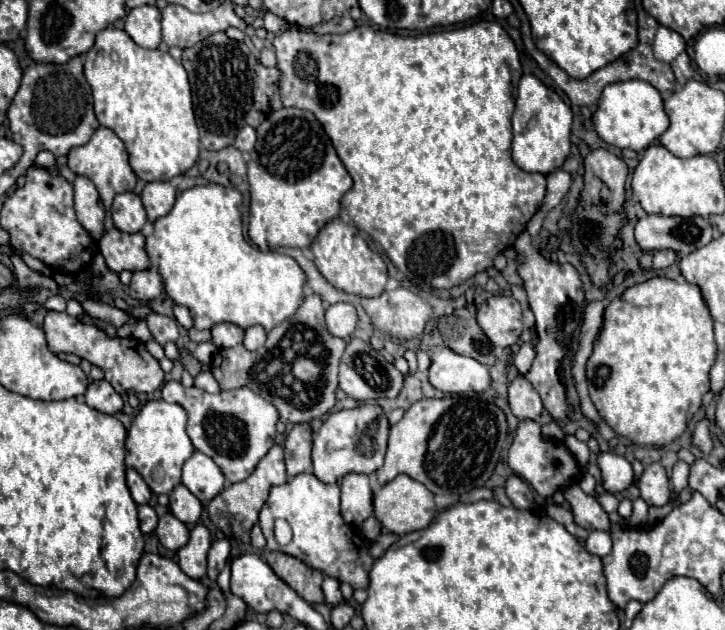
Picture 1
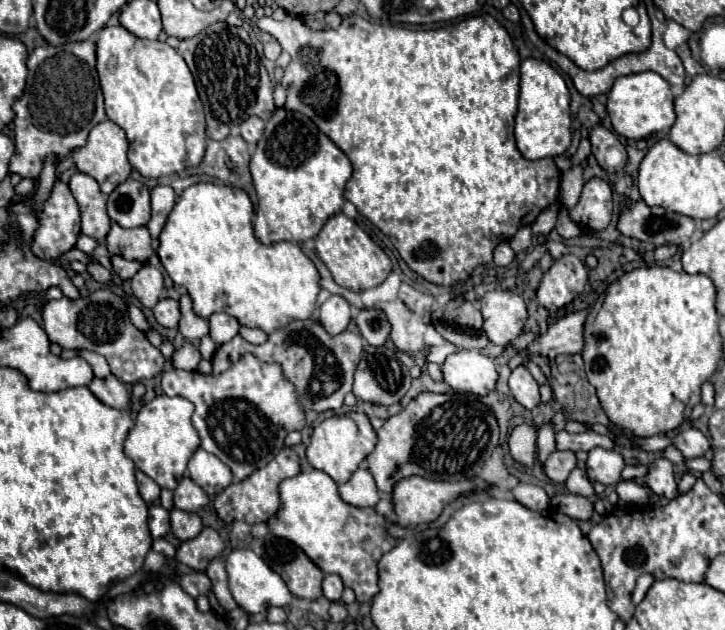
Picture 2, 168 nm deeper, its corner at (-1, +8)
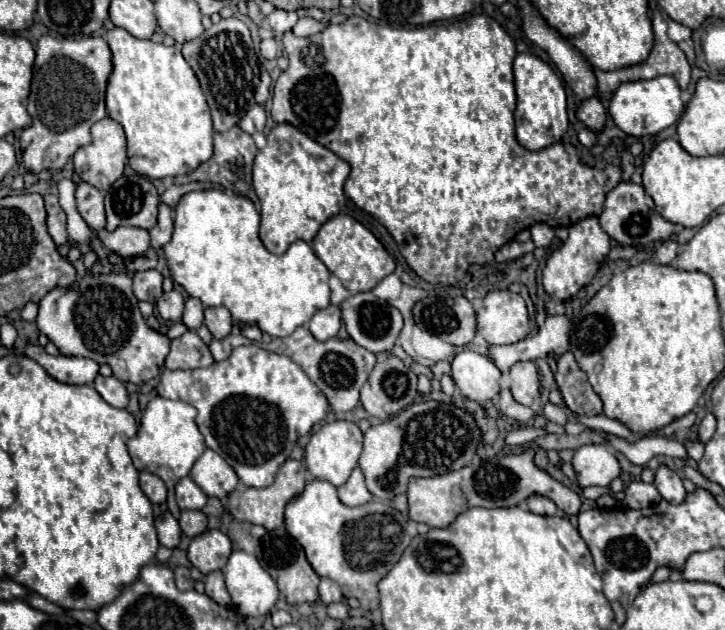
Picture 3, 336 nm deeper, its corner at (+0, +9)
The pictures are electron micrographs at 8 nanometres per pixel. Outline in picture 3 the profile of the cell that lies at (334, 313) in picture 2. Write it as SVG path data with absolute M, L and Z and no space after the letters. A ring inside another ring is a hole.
M328 305L324 309L320 309L308 323L312 335L318 341L326 341L330 337L336 337L342 325L342 315L340 315L340 307L336 305Z

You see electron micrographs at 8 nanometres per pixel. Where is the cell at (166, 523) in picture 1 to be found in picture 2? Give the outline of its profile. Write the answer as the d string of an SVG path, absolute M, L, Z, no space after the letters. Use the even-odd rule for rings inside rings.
M171 510L171 532L179 540L191 540L203 530L203 522L197 514L185 512L185 510Z

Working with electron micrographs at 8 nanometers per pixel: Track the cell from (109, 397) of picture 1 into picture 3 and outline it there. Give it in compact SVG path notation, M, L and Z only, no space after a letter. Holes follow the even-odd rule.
M98 375L94 379L94 389L102 395L102 399L106 403L110 403L112 407L118 407L118 409L124 409L128 405L128 393L126 393L126 387L122 381L118 381L114 375L110 377L102 377Z

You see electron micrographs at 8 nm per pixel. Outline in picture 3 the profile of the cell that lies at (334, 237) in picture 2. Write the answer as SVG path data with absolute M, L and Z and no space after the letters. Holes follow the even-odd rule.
M340 213L328 219L314 237L312 249L328 267L328 271L336 275L350 293L370 291L376 283L380 283L386 275L394 271L394 259L386 253L382 243L350 215Z

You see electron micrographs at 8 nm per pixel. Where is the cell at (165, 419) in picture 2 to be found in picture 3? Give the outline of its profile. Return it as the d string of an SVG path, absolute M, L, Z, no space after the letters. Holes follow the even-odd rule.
M156 395L148 401L148 405L142 413L140 429L138 429L136 437L128 439L128 443L126 443L130 457L134 461L134 467L138 471L150 471L164 481L164 485L168 489L168 501L166 503L176 517L178 517L180 509L178 509L176 499L174 499L174 487L182 477L186 477L190 473L194 461L206 449L204 437L198 431L194 419L196 419L196 409L190 403L172 401L172 399L164 399L164 397Z

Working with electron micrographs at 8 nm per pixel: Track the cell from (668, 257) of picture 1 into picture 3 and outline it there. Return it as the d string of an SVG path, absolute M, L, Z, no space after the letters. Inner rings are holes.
M674 239L658 243L658 247L656 247L656 259L658 259L658 263L668 265L676 255L678 255L678 243Z

